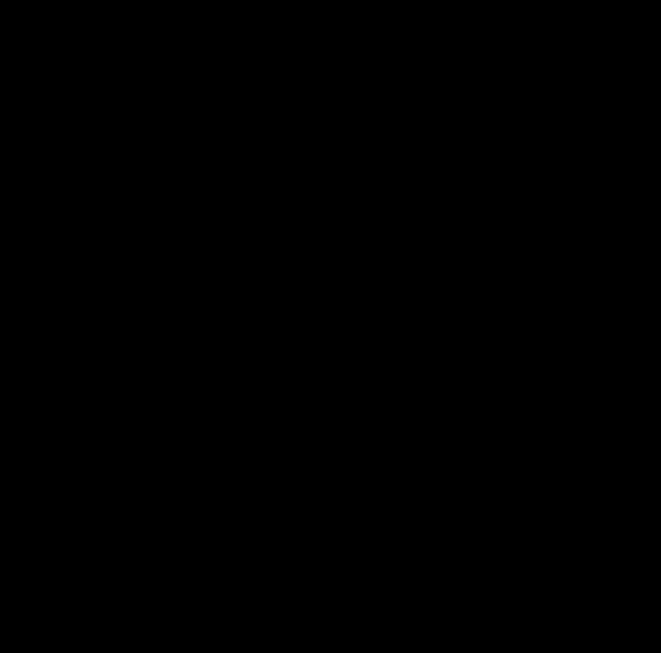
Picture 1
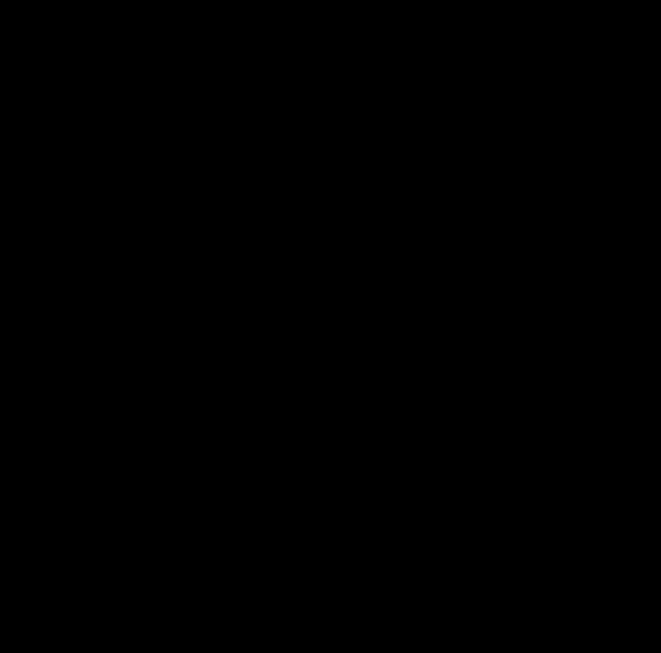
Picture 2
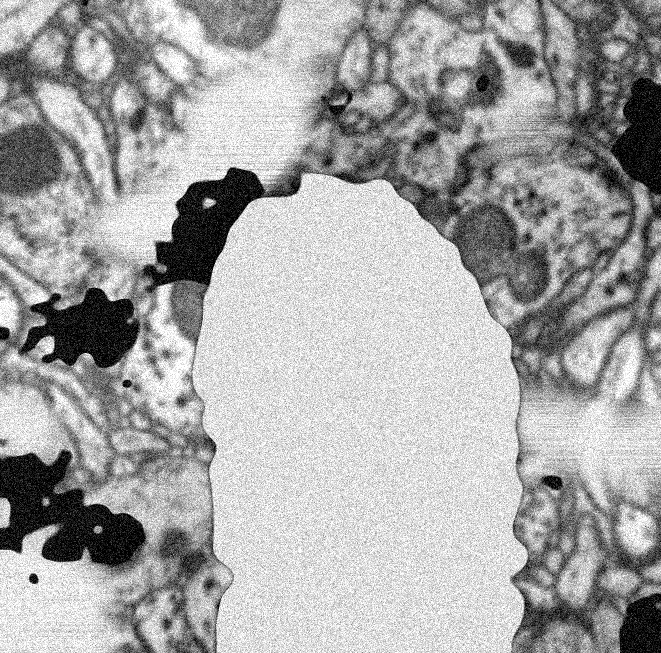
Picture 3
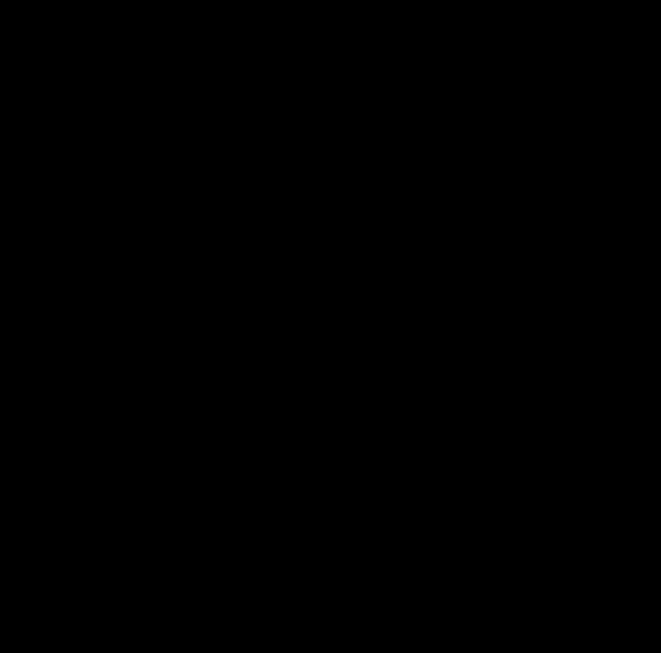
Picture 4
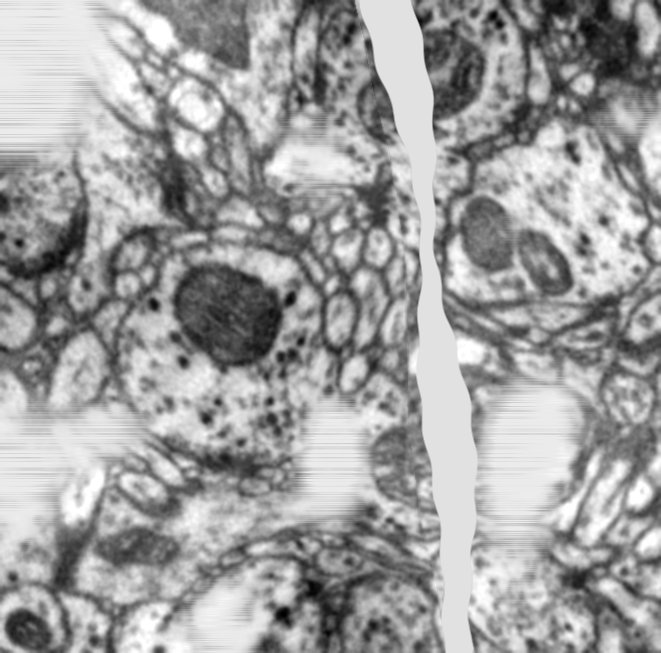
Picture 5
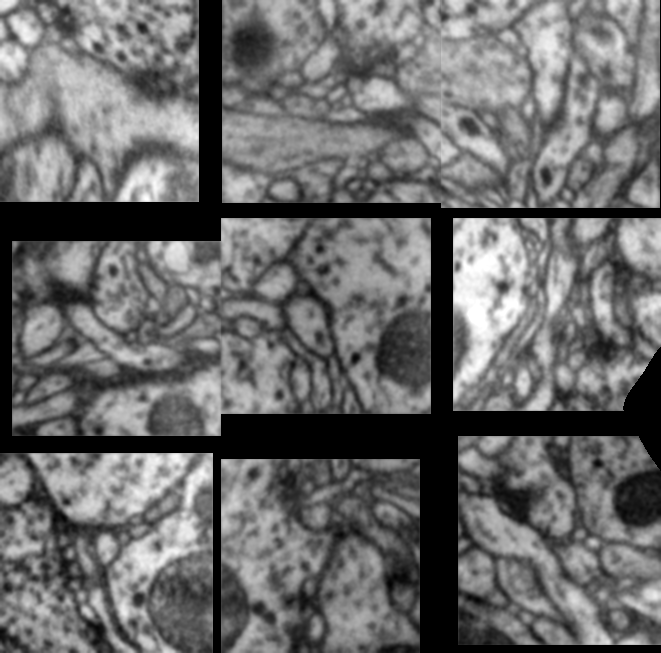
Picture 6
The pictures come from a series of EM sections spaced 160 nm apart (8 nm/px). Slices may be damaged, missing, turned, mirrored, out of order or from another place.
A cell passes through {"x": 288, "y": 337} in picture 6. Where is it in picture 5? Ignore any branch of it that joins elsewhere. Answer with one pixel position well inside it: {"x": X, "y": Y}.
{"x": 348, "y": 245}

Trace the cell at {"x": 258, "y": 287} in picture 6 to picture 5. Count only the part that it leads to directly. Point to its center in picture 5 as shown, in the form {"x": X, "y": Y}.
{"x": 353, "y": 374}

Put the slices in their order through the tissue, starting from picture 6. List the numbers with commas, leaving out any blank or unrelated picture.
6, 5, 3

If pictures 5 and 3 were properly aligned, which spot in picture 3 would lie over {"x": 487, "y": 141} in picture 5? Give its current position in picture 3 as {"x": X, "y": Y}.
{"x": 508, "y": 153}

